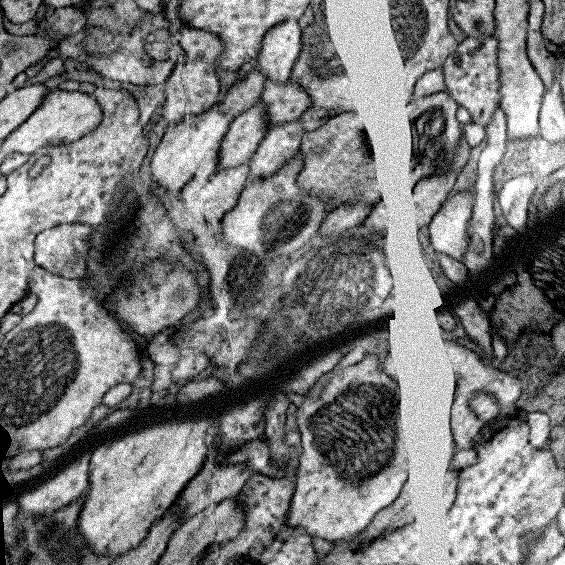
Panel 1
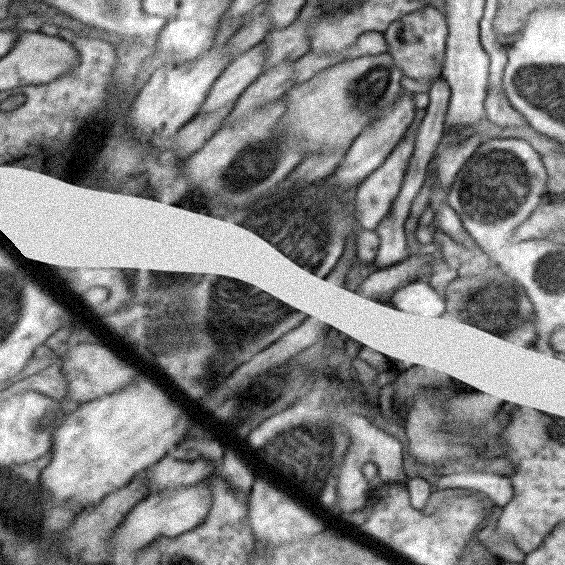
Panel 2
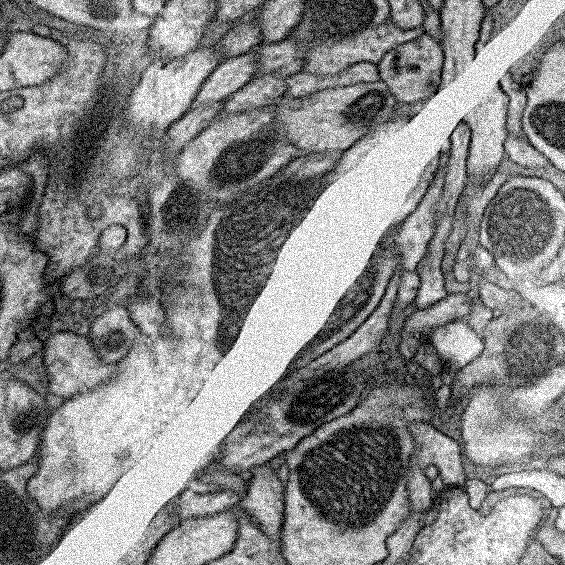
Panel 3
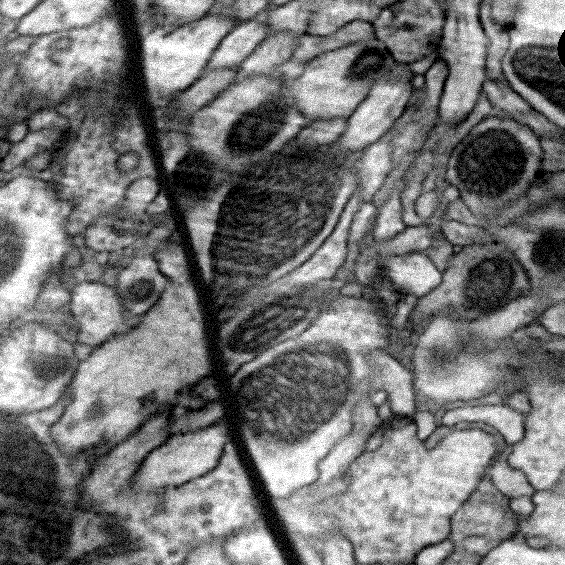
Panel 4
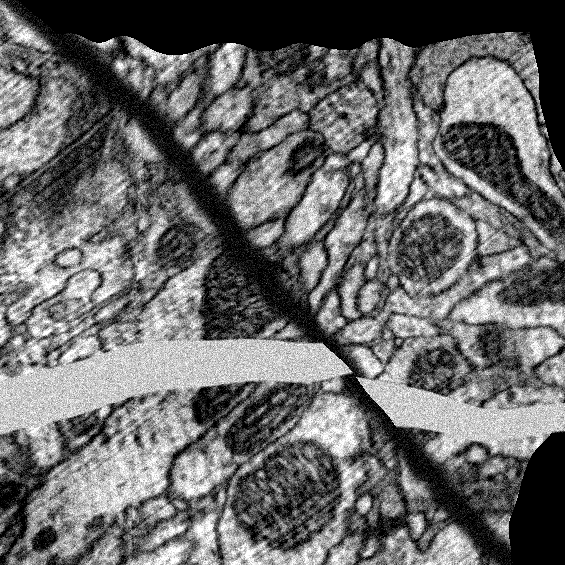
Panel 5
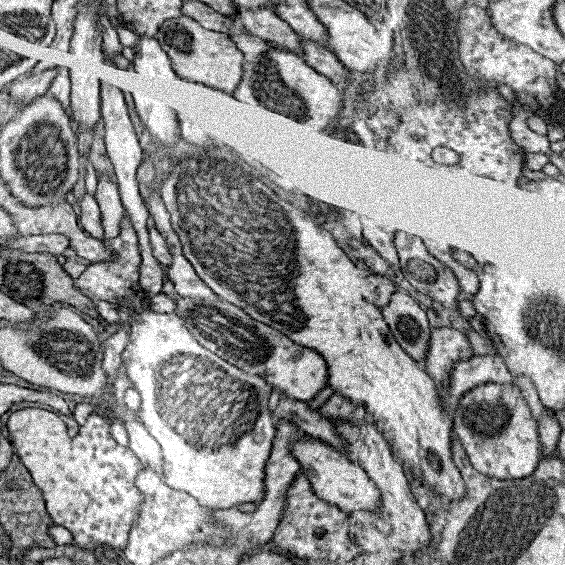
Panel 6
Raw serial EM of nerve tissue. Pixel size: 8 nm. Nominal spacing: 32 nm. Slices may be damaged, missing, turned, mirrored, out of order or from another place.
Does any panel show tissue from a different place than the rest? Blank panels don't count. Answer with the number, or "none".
none

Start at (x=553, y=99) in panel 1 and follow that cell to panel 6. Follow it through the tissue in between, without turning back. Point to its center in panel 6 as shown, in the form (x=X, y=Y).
(x=38, y=84)

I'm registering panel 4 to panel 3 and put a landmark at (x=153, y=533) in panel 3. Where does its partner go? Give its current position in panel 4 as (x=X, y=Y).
(x=138, y=448)

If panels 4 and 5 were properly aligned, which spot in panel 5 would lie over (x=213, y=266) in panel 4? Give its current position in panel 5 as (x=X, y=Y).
(x=206, y=324)

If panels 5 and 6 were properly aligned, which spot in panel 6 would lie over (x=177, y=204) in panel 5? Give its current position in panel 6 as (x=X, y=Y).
(x=345, y=111)

